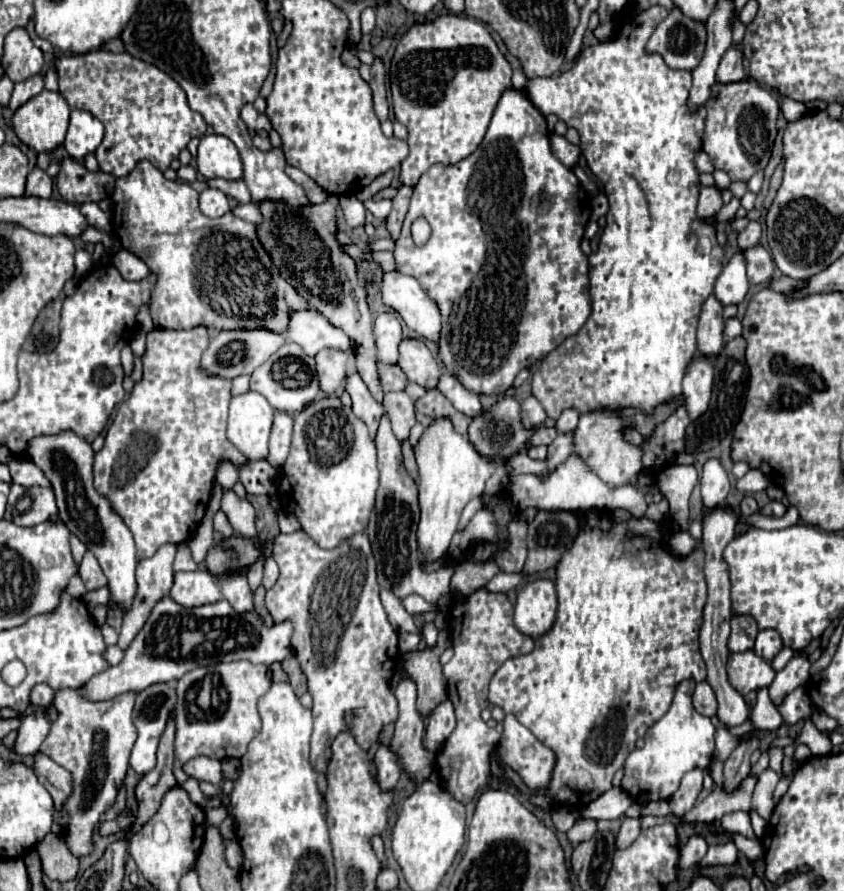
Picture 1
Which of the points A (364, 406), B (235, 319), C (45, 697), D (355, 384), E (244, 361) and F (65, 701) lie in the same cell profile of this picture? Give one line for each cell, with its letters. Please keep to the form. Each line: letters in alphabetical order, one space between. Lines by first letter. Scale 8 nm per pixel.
A D
B
C
E
F

